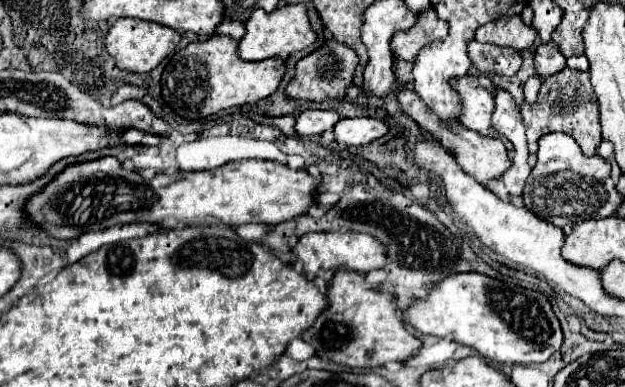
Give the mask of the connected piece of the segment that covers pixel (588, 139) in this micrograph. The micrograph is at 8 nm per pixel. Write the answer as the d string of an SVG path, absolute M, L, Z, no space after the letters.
M570 67L544 79L540 93L538 93L538 101L534 105L528 105L528 103L522 105L522 119L524 119L524 127L526 127L530 153L536 153L538 139L542 135L554 133L554 131L562 131L562 133L574 137L584 155L594 155L596 147L602 141L602 137L600 137L600 109L596 105L596 93L592 93L590 77L588 77L588 73L576 71Z

